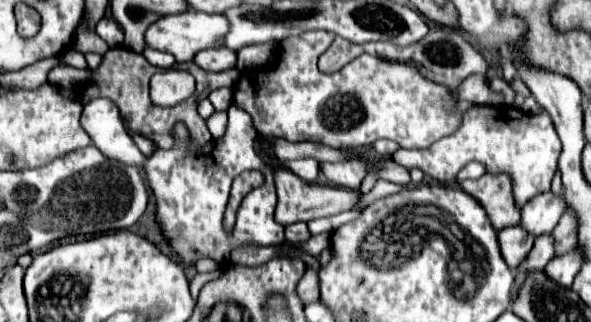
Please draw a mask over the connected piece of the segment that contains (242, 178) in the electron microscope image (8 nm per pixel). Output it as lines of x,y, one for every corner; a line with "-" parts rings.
255,170
244,172
234,179
223,219
223,225
227,232
232,232
236,220
236,213
244,196
262,184
263,176
259,171

